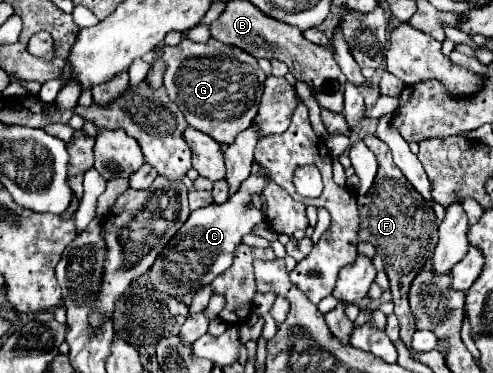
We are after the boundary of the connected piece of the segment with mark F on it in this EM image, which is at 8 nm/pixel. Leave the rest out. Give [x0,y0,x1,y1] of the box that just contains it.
[359,136,439,346]

